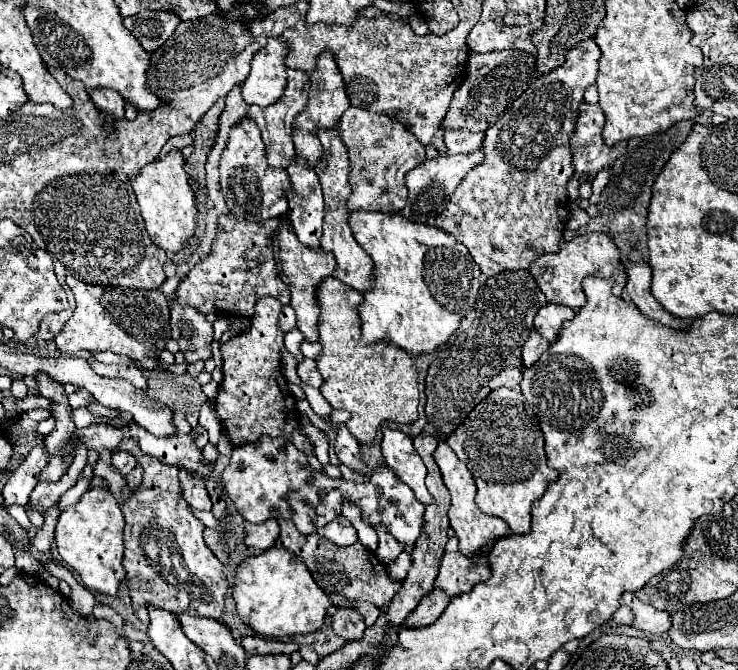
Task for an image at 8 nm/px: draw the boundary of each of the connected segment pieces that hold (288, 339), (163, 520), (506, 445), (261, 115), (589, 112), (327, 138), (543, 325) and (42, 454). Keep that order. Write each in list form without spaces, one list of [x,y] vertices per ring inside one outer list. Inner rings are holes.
[[[290,332],[284,336],[284,345],[291,354],[295,355],[294,357],[298,360],[298,364],[300,364],[300,362],[302,362],[302,360],[304,359],[304,356],[302,356],[302,353],[299,349],[300,344],[303,340],[304,339],[300,339],[300,333]]]
[[[122,440],[116,450],[130,452],[144,470],[142,486],[134,494],[126,496],[120,506],[126,518],[126,550],[122,566],[126,570],[134,614],[140,622],[148,622],[146,604],[152,602],[154,606],[174,614],[212,616],[220,620],[224,616],[224,594],[228,592],[226,568],[204,544],[204,524],[192,516],[186,500],[182,498],[178,466],[162,464],[160,460],[146,456],[138,448],[138,440]]]
[[[508,388],[490,392],[490,396],[468,414],[462,426],[446,438],[446,442],[476,480],[478,508],[484,514],[506,520],[512,534],[530,532],[532,504],[558,480],[558,472],[546,464],[544,436],[524,394]]]
[[[286,70],[288,72],[288,82],[286,82],[286,92],[282,94],[282,98],[266,108],[260,108],[260,106],[250,106],[248,108],[248,118],[254,118],[258,128],[260,128],[260,134],[262,134],[262,140],[266,144],[266,156],[268,156],[268,162],[274,166],[274,168],[286,168],[286,164],[292,162],[294,158],[294,142],[292,142],[292,122],[294,118],[304,110],[306,106],[306,100],[308,100],[308,90],[310,90],[310,82],[308,82],[308,74],[302,72],[302,70]]]
[[[582,100],[580,114],[576,120],[576,128],[570,136],[570,148],[572,148],[572,164],[576,168],[576,174],[568,180],[568,198],[574,202],[578,198],[578,188],[586,180],[594,180],[594,176],[612,166],[612,148],[604,144],[602,138],[602,124],[604,124],[604,112],[598,104],[588,104]]]
[[[318,126],[318,140],[322,144],[322,158],[316,164],[316,172],[322,184],[322,192],[324,192],[324,204],[326,204],[326,216],[324,216],[324,230],[322,230],[322,248],[326,252],[332,252],[336,256],[336,270],[334,270],[334,278],[342,280],[344,284],[356,288],[358,292],[366,292],[368,288],[372,288],[372,270],[374,270],[374,262],[372,258],[360,248],[360,244],[354,240],[352,230],[348,226],[348,208],[346,208],[346,200],[350,196],[350,182],[348,182],[348,148],[340,138],[340,130],[338,128],[320,128]]]
[[[548,302],[534,316],[534,328],[538,330],[538,334],[542,334],[542,338],[548,340],[548,344],[554,344],[556,338],[558,338],[560,328],[562,328],[562,322],[564,320],[572,320],[574,316],[576,314],[574,314],[572,308]]]
[[[46,446],[32,448],[30,454],[22,460],[22,464],[10,474],[8,482],[4,484],[4,490],[2,490],[4,506],[12,506],[12,504],[24,506],[30,500],[30,494],[38,484],[38,476],[46,464],[48,464]]]

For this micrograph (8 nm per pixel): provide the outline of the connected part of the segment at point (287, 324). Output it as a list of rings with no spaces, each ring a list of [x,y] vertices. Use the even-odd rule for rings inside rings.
[[[284,306],[282,310],[280,310],[280,316],[278,316],[278,328],[286,334],[286,332],[290,332],[290,330],[294,330],[294,310],[290,308],[290,306]]]

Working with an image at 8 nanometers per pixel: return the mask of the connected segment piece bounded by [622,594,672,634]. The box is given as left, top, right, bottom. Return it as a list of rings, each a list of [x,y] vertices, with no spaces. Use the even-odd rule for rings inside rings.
[[[622,594],[622,602],[632,610],[634,620],[632,628],[648,632],[648,634],[662,634],[668,632],[672,626],[672,616],[668,612],[660,612],[650,604],[644,604],[634,598],[634,594]]]

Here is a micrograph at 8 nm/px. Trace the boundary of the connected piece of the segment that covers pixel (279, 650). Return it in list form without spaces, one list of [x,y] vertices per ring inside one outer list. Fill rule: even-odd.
[[[246,636],[242,638],[240,644],[248,654],[292,654],[298,650],[298,644],[260,638],[260,636]]]

